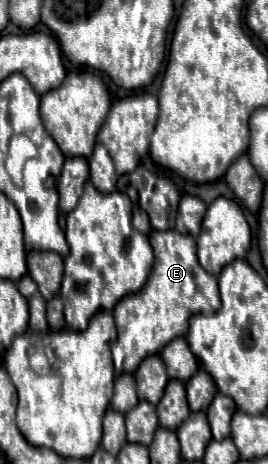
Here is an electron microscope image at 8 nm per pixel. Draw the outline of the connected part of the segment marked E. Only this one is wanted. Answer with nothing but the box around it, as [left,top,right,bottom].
[110,231,220,377]

